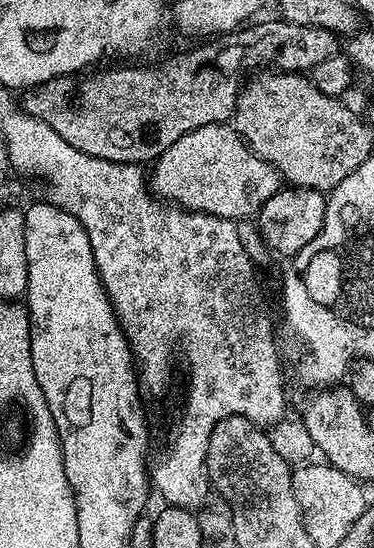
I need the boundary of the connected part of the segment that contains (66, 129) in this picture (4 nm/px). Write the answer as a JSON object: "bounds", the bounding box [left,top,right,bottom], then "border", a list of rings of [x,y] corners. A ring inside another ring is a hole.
{"bounds":[20,20,339,163],"border":[[[285,20],[277,21],[255,21],[231,30],[228,34],[199,41],[202,43],[195,50],[178,54],[168,59],[163,66],[118,66],[115,70],[102,70],[99,74],[82,72],[53,78],[25,91],[20,98],[20,109],[48,124],[48,128],[64,136],[72,148],[80,148],[80,152],[88,156],[113,162],[153,163],[165,150],[172,148],[180,136],[188,136],[188,132],[204,128],[204,124],[229,123],[234,116],[238,94],[244,85],[242,74],[249,75],[259,67],[273,67],[278,72],[308,72],[320,64],[320,60],[328,60],[328,56],[339,53],[339,35],[331,30],[292,24]]]}

